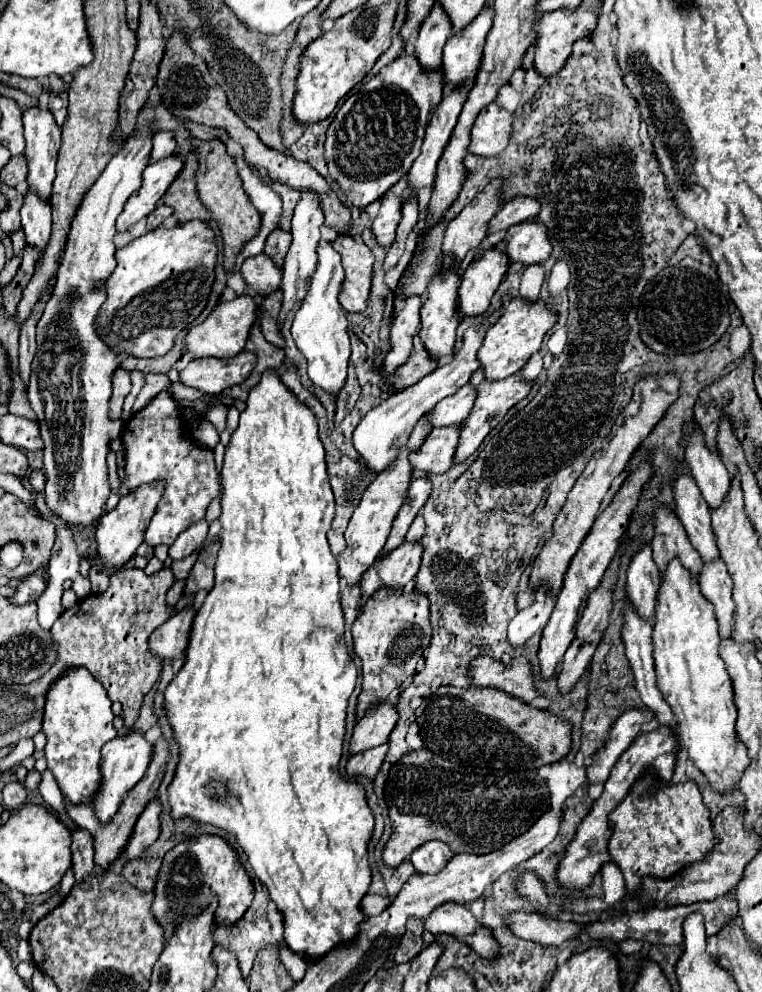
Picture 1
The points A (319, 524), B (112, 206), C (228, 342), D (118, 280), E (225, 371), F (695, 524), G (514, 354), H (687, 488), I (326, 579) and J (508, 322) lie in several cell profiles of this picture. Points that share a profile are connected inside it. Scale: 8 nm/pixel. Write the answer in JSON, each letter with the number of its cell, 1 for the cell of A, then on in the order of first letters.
{"A":1,"B":2,"C":3,"D":4,"E":5,"F":6,"G":7,"H":6,"I":1,"J":7}

